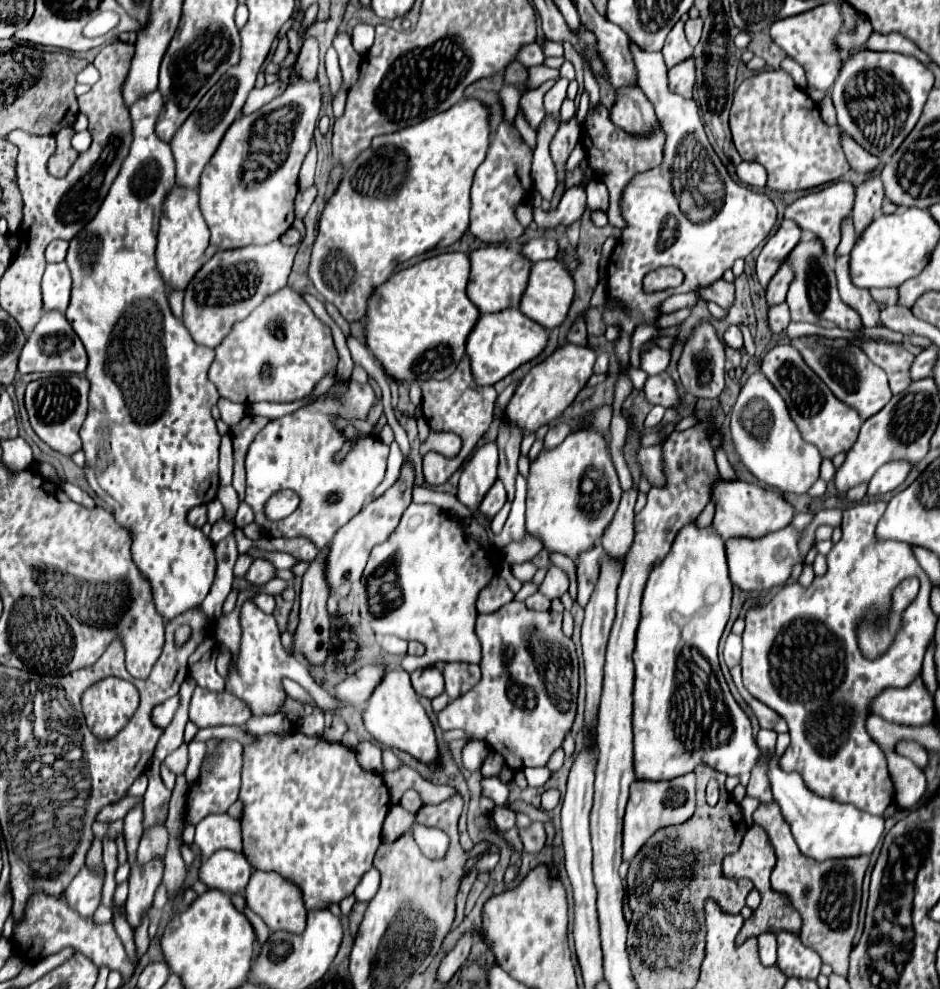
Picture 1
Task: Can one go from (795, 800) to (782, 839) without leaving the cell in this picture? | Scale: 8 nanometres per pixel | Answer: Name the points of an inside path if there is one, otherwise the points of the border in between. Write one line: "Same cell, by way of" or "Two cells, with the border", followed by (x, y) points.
Two cells, with the border (773, 800), (780, 806), (782, 814), (788, 821), (793, 837), (803, 855), (820, 862), (825, 862), (829, 859), (861, 856)

